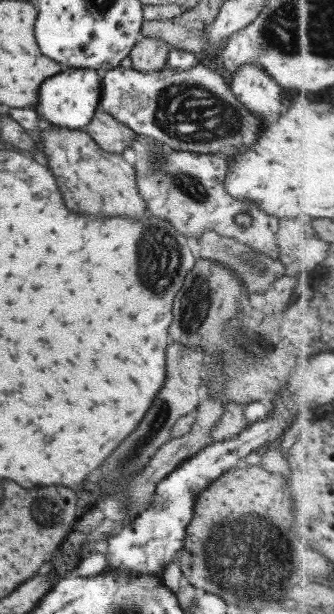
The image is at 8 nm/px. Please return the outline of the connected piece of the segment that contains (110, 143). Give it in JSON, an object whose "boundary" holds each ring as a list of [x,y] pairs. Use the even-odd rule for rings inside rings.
{"boundary":[[[100,104],[93,120],[85,126],[83,131],[91,135],[99,148],[119,155],[125,148],[129,148],[130,142],[137,139],[139,135],[103,111]]]}

